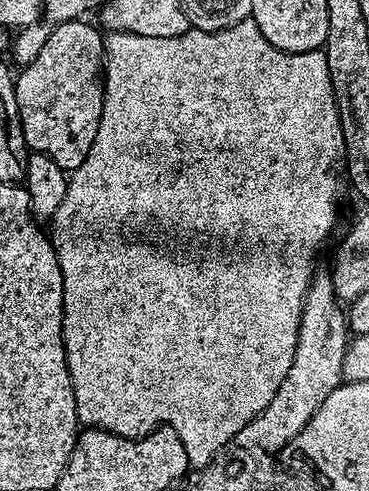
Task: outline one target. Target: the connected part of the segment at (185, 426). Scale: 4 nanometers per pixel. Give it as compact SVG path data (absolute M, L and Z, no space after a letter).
M248 18L248 19L246 19L246 20L242 20L242 22L241 22L241 23L239 23L239 24L233 24L233 25L231 25L231 27L230 27L230 28L222 28L222 29L221 29L221 30L217 30L217 31L216 31L216 32L200 32L200 31L198 31L198 30L192 30L192 31L189 31L189 32L186 32L186 33L185 33L185 34L181 34L181 35L180 35L180 36L178 36L178 37L177 37L177 38L145 38L145 37L144 37L144 36L138 36L138 35L137 35L137 34L133 34L133 33L132 33L132 32L113 32L113 33L110 33L110 35L108 35L108 36L107 36L107 37L106 37L106 40L105 40L105 83L104 83L104 84L103 84L103 109L102 109L102 110L101 110L101 122L100 122L100 123L99 123L99 125L98 125L98 126L97 126L97 138L93 138L93 150L89 150L89 158L85 158L85 162L81 162L81 166L77 166L77 170L76 170L76 171L75 171L75 172L72 172L72 173L70 173L70 176L69 176L69 179L68 179L68 182L67 182L67 189L66 189L66 190L65 190L65 202L61 202L61 206L60 206L60 207L59 207L59 209L58 209L58 210L57 210L57 214L56 214L56 215L55 215L55 217L54 217L54 218L53 218L53 225L54 225L54 224L55 224L55 232L54 232L54 231L53 231L53 243L54 243L54 245L55 245L55 253L56 253L56 254L57 254L57 258L58 258L58 259L59 259L59 265L60 265L60 266L61 266L61 274L62 274L62 275L63 275L63 345L64 345L64 346L65 346L65 354L66 354L66 355L67 355L67 365L68 365L68 366L69 366L69 378L70 378L70 379L71 379L71 381L72 381L72 382L73 382L73 398L74 398L74 399L75 399L75 405L76 405L76 406L77 406L77 418L78 418L78 419L79 419L79 423L80 423L80 425L83 425L83 426L86 426L86 427L88 427L88 428L100 428L100 429L101 429L101 430L105 430L105 431L106 431L106 432L112 432L112 433L113 433L113 434L117 434L117 435L118 435L118 436L124 436L124 437L125 437L125 438L129 438L129 439L130 439L130 440L138 440L138 439L139 439L139 437L140 437L140 436L148 436L148 435L149 435L149 433L150 433L150 432L151 432L151 431L153 431L153 430L154 430L154 428L157 428L157 427L160 427L160 426L166 426L166 427L168 427L168 428L172 428L172 429L173 429L173 430L177 430L177 438L181 438L181 442L185 442L185 454L186 454L186 455L187 455L187 462L188 462L188 465L190 465L190 467L191 467L191 468L192 468L192 469L195 469L195 470L202 470L202 469L204 469L204 468L206 468L206 467L207 467L207 465L208 465L208 464L210 464L210 463L211 463L211 460L212 460L212 459L213 459L213 458L214 458L214 457L215 457L215 456L216 456L216 455L217 455L217 453L219 453L219 452L221 452L221 451L223 451L223 447L224 447L224 446L225 446L225 444L226 444L226 443L227 443L227 442L229 442L229 441L230 441L230 440L231 440L231 439L233 439L233 438L234 438L234 436L235 436L235 435L237 435L237 434L238 434L238 432L240 432L240 430L242 430L242 428L243 428L243 427L244 427L244 426L246 426L246 425L247 425L247 423L248 423L248 422L249 422L249 421L251 421L251 420L252 420L252 419L253 419L253 418L257 418L257 414L261 414L261 413L262 413L262 412L263 412L263 411L264 411L264 410L265 410L265 406L269 406L269 402L273 402L273 394L277 394L277 386L281 386L281 382L285 382L285 374L289 374L289 366L290 366L290 365L291 365L291 363L292 363L292 362L293 362L293 354L294 354L294 353L295 353L295 351L296 351L296 350L297 350L297 334L298 334L298 333L299 333L299 327L300 327L300 326L301 326L301 310L302 310L302 309L303 309L303 299L304 299L304 298L305 298L305 294L306 294L306 293L307 293L307 287L308 287L308 286L310 286L310 284L311 284L311 280L312 280L312 279L313 279L313 277L314 277L314 276L315 276L315 275L316 275L316 274L317 274L317 268L315 268L315 259L317 259L317 258L318 258L318 256L319 256L319 251L321 251L321 250L322 250L322 248L323 248L323 243L325 243L325 242L326 242L326 240L327 240L327 239L329 239L329 238L330 238L330 236L331 236L331 231L333 231L333 230L334 230L334 228L335 228L335 219L337 219L337 218L338 218L338 216L339 216L339 170L340 170L340 174L341 174L341 165L342 165L342 164L343 164L343 163L344 163L344 160L345 160L345 159L344 159L344 145L343 145L343 132L342 132L342 122L341 122L341 121L340 121L340 120L339 120L339 108L338 108L338 106L337 106L337 104L336 104L336 98L335 98L335 92L334 92L334 86L332 86L332 85L331 85L331 80L330 80L330 70L329 70L329 62L328 62L328 61L327 61L327 53L326 53L326 51L324 51L324 49L323 49L323 48L318 48L318 49L317 49L317 50L309 50L309 51L308 51L308 52L282 52L282 51L281 51L281 50L277 50L277 46L273 46L273 45L272 45L272 44L270 44L270 43L269 43L269 42L268 42L268 40L267 40L267 39L266 39L266 38L265 38L265 34L261 34L261 30L260 30L260 29L259 29L259 28L258 28L258 26L256 26L256 24L255 24L255 22L254 22L254 20L252 20L252 19L250 19L250 18Z

